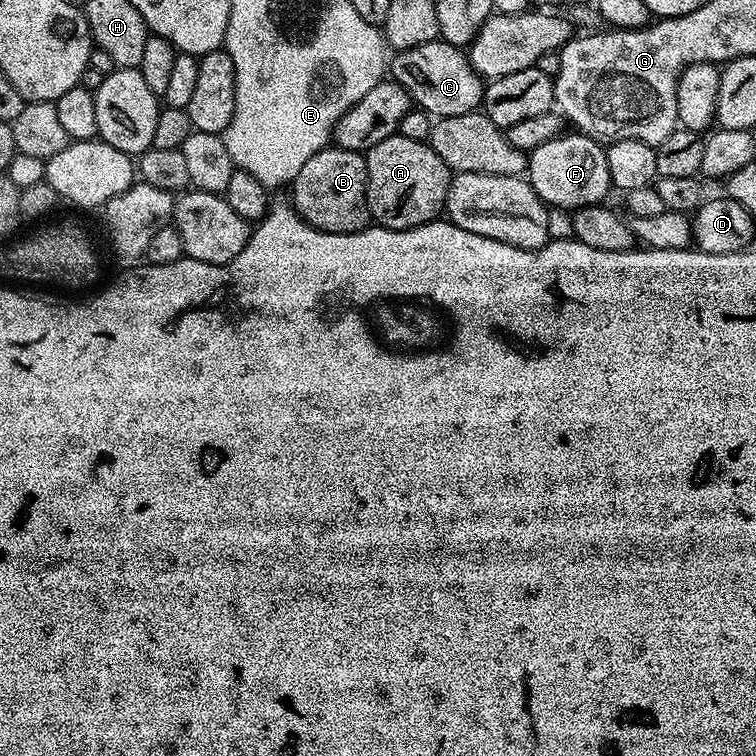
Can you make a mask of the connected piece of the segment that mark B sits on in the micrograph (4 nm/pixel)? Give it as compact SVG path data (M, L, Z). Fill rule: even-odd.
M329 146L298 170L296 179L290 185L290 203L297 214L310 226L330 234L350 234L363 232L369 227L368 199L368 162L365 153Z

